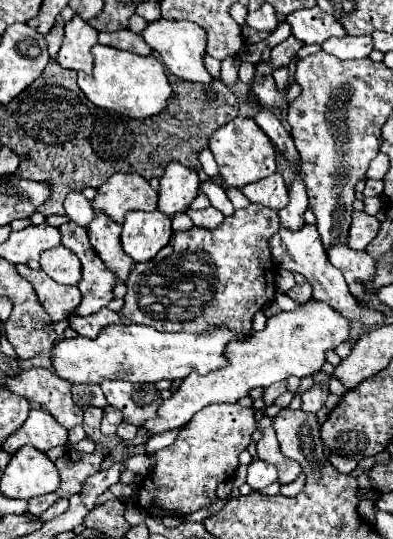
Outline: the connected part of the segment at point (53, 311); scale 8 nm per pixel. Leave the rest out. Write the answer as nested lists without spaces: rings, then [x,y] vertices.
[[[17,264],[17,272],[33,284],[37,298],[53,322],[65,320],[81,302],[77,286],[63,286],[51,280],[43,270],[31,270],[25,264]]]

